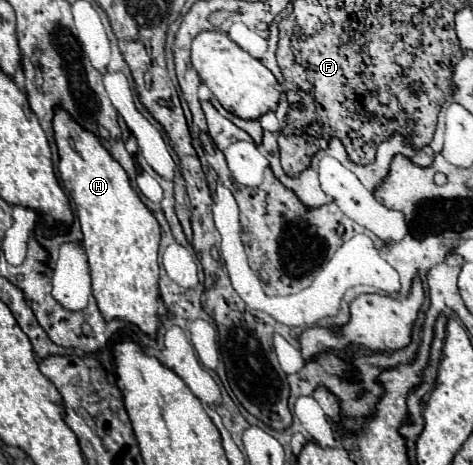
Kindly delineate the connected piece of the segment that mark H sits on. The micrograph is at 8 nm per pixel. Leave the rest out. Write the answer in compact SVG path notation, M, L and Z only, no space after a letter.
M62 107L52 119L58 147L58 171L76 203L84 235L84 251L92 275L92 291L104 319L124 319L154 337L158 327L158 243L160 225L142 203L122 165L102 147L96 135L78 127Z

